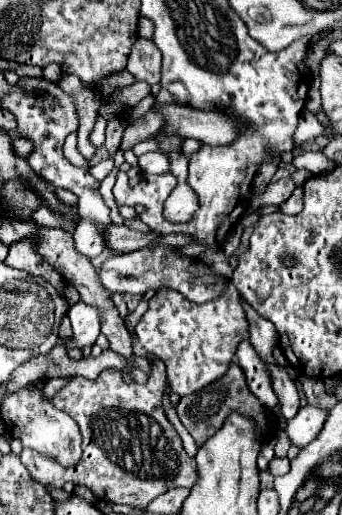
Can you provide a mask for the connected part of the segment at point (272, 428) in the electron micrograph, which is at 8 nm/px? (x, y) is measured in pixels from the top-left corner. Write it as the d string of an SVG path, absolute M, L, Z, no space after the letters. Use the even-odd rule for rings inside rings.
M230 362L228 366L228 372L218 378L216 382L204 386L202 390L194 392L194 394L188 394L188 396L182 396L178 406L176 406L176 412L178 412L178 418L180 422L186 426L186 430L190 432L190 436L194 438L196 446L200 448L210 436L214 436L220 426L224 424L224 420L232 414L232 412L238 412L250 420L256 422L256 438L260 442L270 442L276 438L278 434L278 422L276 422L276 416L274 412L270 412L268 408L264 408L258 398L254 398L254 394L250 396L250 388L246 384L246 376L242 372L242 368L236 364L236 362Z

